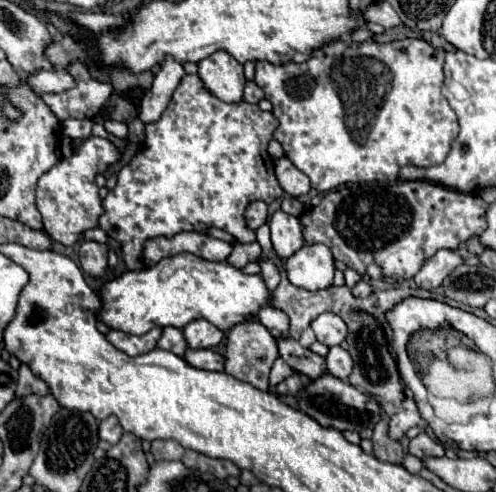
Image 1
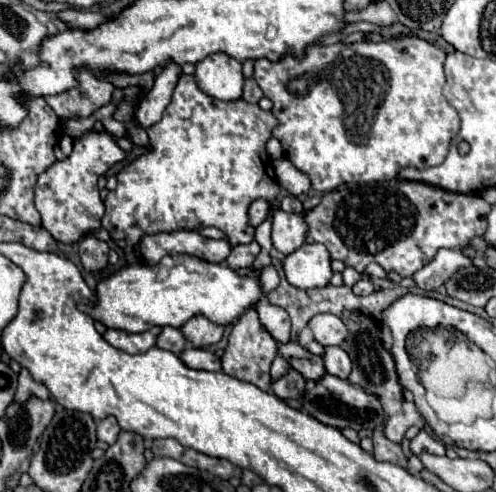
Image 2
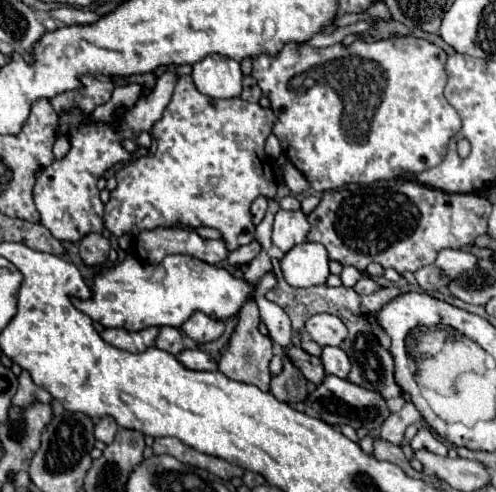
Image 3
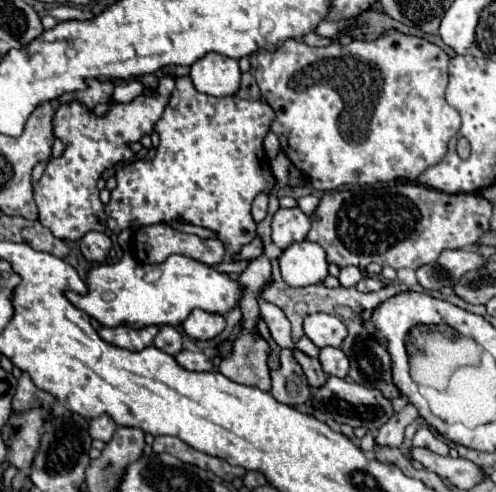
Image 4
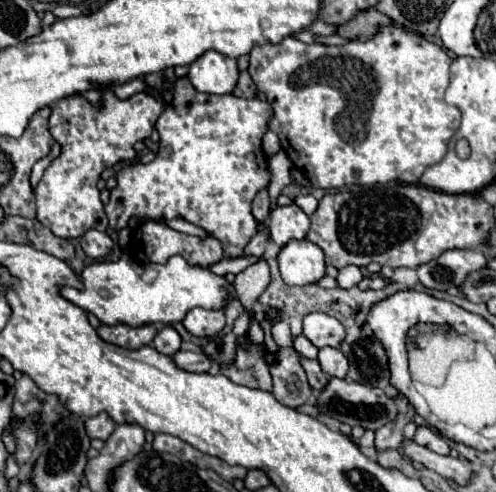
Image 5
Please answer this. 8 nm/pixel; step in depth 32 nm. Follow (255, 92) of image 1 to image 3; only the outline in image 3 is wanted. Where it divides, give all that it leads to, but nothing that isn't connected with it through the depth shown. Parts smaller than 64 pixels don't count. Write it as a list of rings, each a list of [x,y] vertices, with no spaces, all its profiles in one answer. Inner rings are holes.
[[[246,76],[246,78],[244,78],[244,90],[242,90],[240,98],[246,100],[246,102],[258,102],[260,96],[262,96],[262,90],[258,88],[256,80],[254,80],[252,76]]]

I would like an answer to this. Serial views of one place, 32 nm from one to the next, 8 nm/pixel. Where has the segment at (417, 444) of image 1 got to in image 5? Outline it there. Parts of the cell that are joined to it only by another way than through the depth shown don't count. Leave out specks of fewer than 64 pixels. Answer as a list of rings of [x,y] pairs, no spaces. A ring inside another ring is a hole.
[[[420,426],[420,428],[417,428],[414,442],[420,444],[420,446],[430,448],[430,450],[436,452],[436,454],[450,454],[450,446],[448,446],[447,439],[442,438],[442,436],[434,432],[434,430],[430,430],[428,426]]]

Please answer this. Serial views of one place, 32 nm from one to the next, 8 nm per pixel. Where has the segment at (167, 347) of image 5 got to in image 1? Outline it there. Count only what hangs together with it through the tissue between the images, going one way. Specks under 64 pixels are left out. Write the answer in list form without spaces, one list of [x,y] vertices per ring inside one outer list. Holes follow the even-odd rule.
[[[164,328],[162,338],[158,340],[158,348],[174,352],[178,356],[184,356],[184,352],[188,350],[188,344],[186,344],[186,340],[182,336],[182,330],[178,330],[178,328]]]

